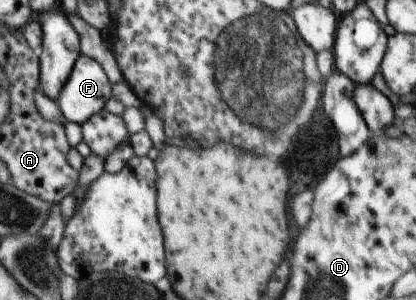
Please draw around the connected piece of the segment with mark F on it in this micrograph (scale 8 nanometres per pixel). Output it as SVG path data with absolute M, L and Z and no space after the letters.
M80 54L56 104L67 121L82 124L104 110L112 97L112 84L103 66Z

